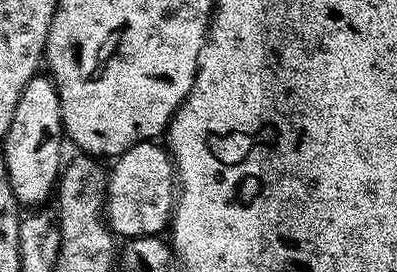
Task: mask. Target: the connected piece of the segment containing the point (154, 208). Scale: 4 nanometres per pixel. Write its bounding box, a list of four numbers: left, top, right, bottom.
[104,140,178,238]

